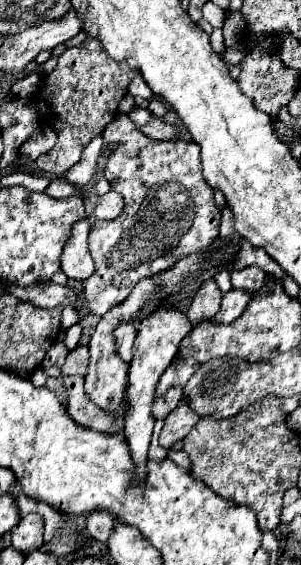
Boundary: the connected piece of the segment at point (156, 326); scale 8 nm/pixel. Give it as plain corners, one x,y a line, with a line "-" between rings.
179,309
171,311
155,311
149,317
145,317
139,325
139,337
135,343
135,355
133,361
129,363
129,387
127,387
127,399
129,399
129,411
125,415
125,429
123,435
129,441
131,447
131,457
137,465
137,479
143,481
145,463
147,463
147,449
151,443
151,431
155,425
155,419
151,415
151,405
153,405
153,393
155,385
159,381
159,375
173,363
177,355
177,347
181,339
193,329
191,321
187,315

